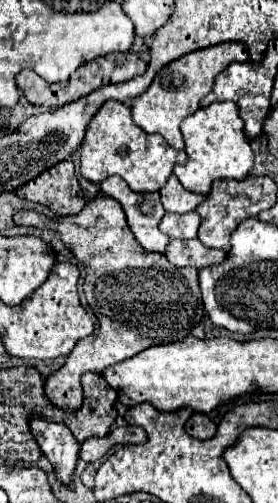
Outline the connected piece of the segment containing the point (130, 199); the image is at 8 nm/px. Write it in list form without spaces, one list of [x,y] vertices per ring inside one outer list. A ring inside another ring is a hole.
[[[109,176],[99,184],[101,192],[109,198],[115,198],[127,216],[127,224],[135,234],[137,242],[149,252],[165,252],[169,236],[159,232],[159,220],[165,214],[165,208],[159,200],[159,192],[137,194],[133,192],[119,176]]]

